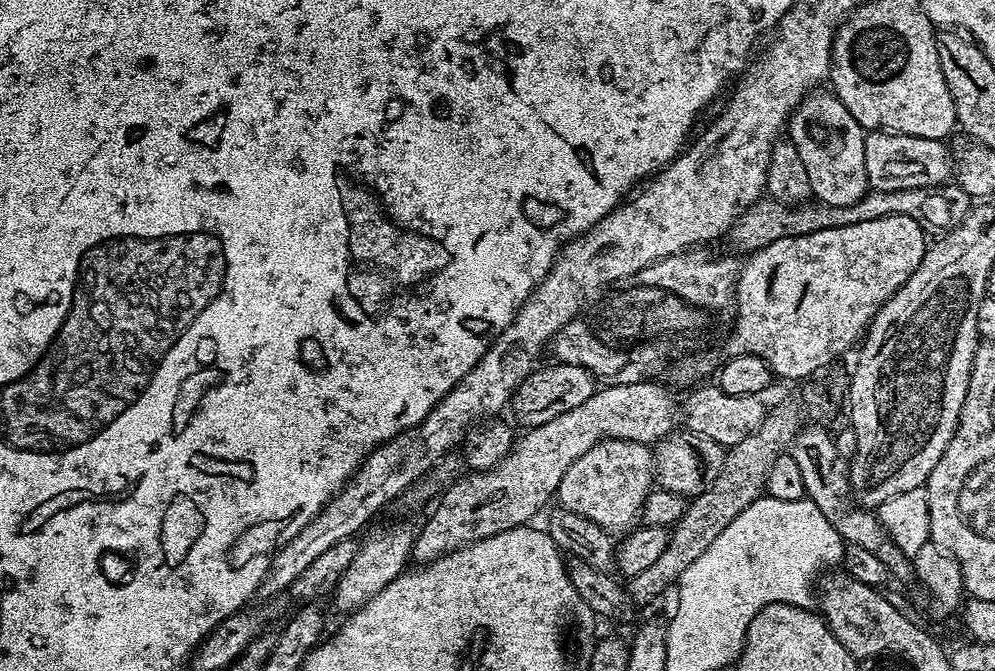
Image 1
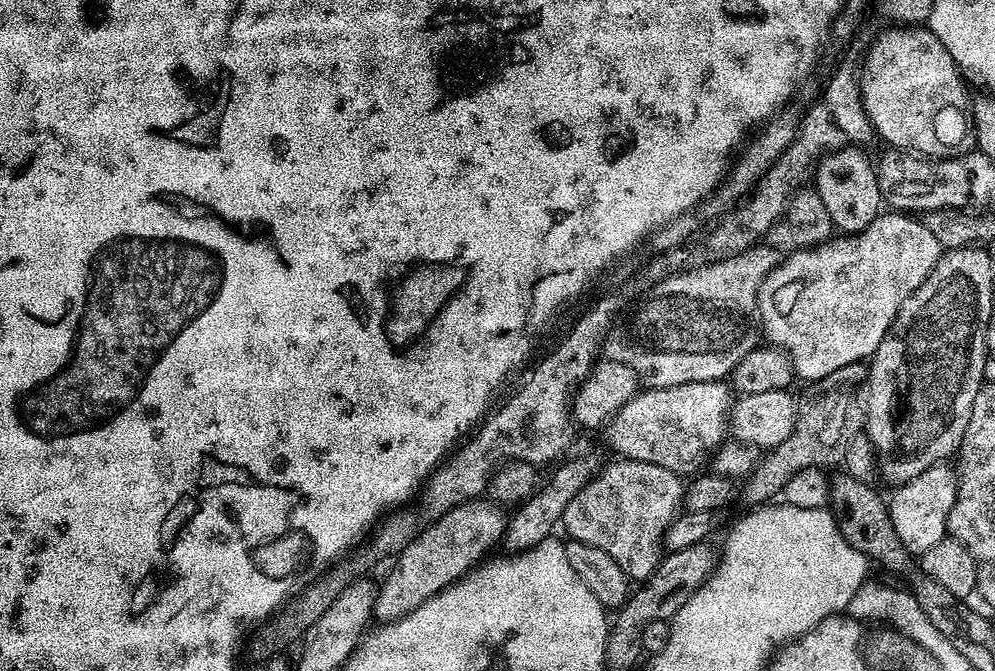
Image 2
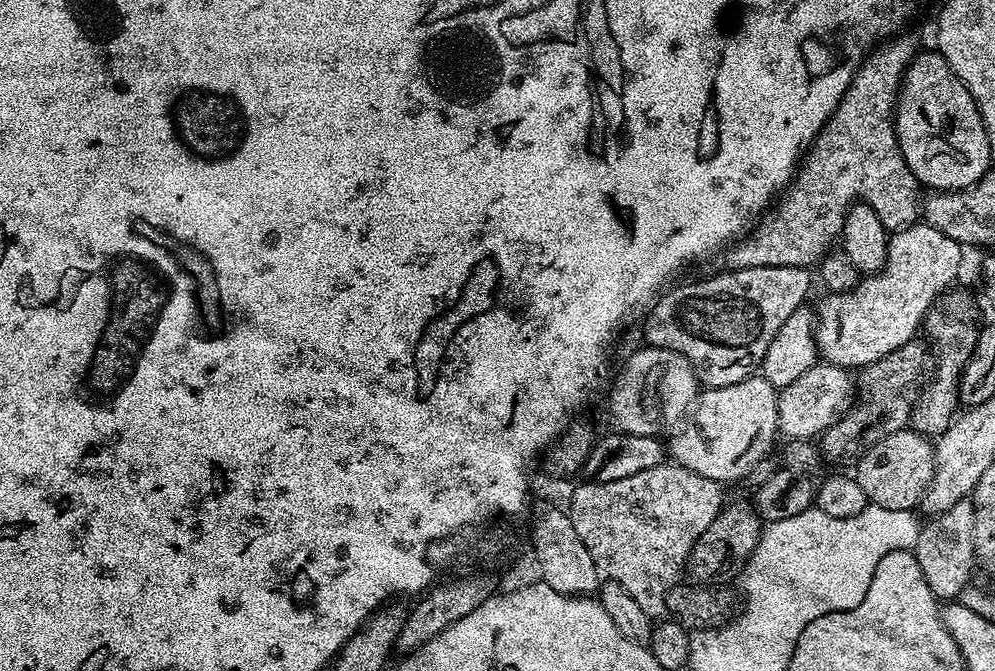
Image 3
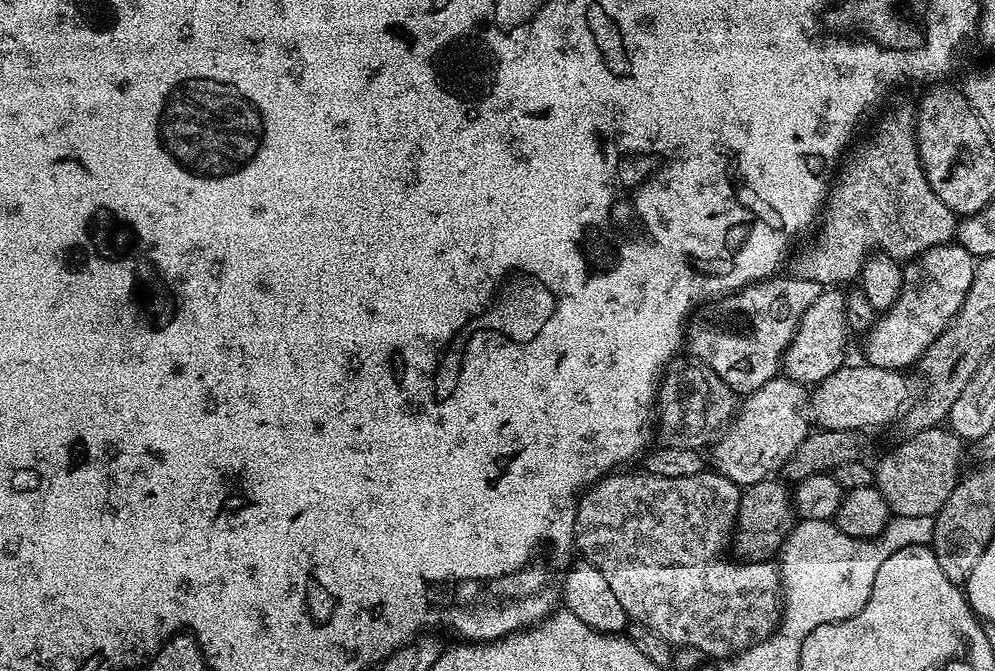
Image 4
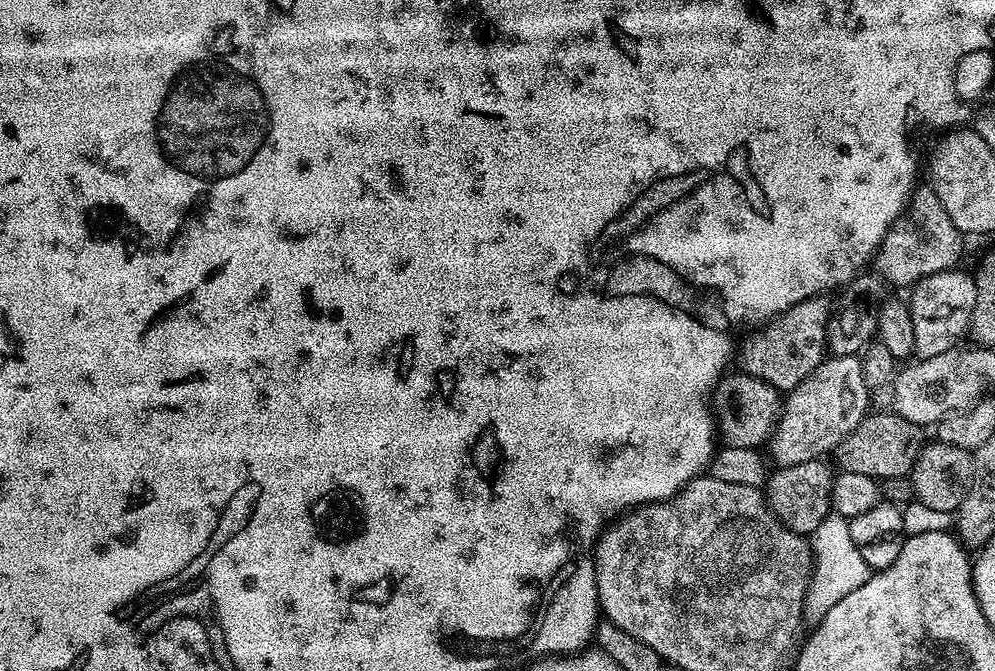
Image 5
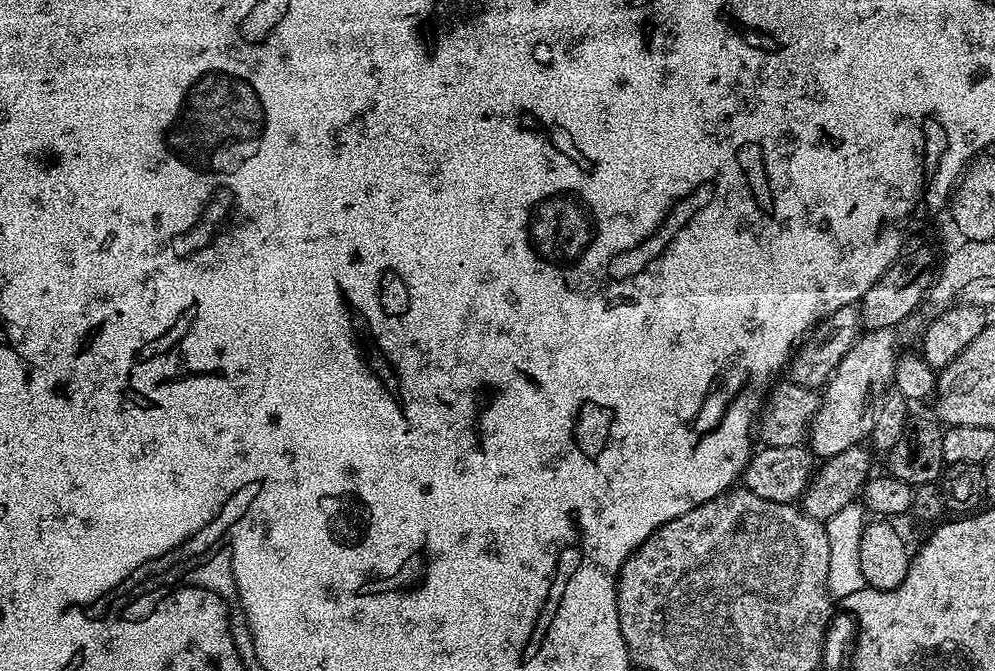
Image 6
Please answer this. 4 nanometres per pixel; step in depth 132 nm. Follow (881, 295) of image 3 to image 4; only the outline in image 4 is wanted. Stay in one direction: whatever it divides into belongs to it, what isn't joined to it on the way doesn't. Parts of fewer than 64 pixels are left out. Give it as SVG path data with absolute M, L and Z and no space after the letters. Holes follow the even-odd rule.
M958 243L943 244L923 252L916 259L907 261L903 265L904 285L900 291L898 302L889 308L877 319L870 332L867 333L864 344L864 352L867 363L879 368L894 368L897 370L908 370L908 367L915 365L920 357L926 354L930 342L946 330L946 326L958 314L966 294L970 290L970 282L974 282L974 270L976 260L964 247Z

